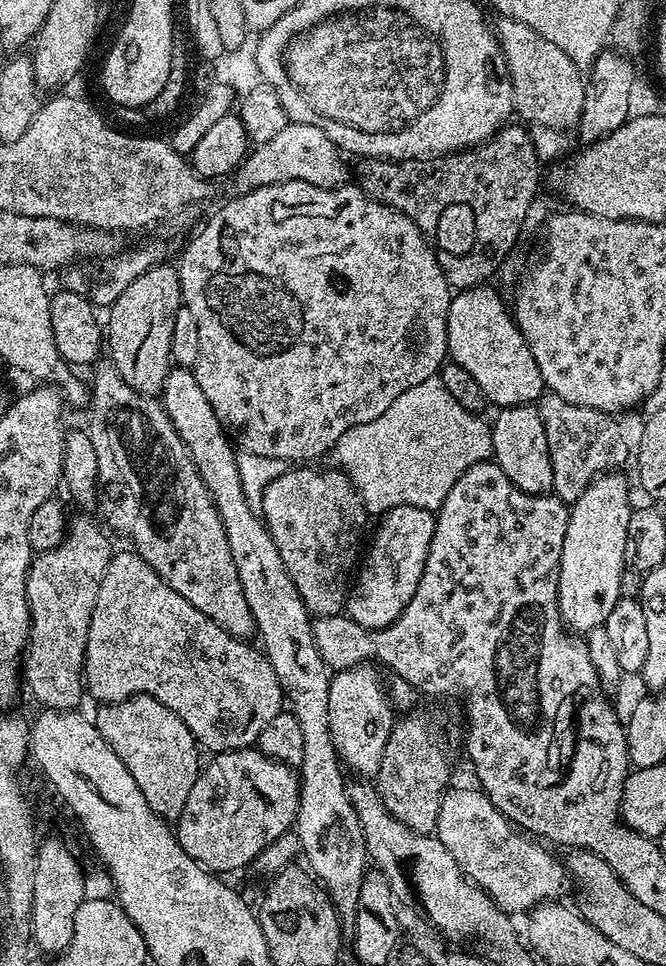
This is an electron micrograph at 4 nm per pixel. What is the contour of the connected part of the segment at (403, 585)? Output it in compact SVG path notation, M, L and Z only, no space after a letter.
M409 504L394 506L379 520L380 525L373 536L371 533L370 543L363 553L346 605L348 617L364 628L385 628L404 613L410 598L414 598L414 590L418 590L436 525L433 509Z

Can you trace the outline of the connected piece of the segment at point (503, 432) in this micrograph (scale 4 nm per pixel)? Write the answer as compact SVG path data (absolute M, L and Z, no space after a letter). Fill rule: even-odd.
M519 404L499 409L496 421L491 421L492 456L494 463L522 490L531 496L552 492L554 470L550 470L550 450L546 450L546 430L542 426L540 409L536 404Z

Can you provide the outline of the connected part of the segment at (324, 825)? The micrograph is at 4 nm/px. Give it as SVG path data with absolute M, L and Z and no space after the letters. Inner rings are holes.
M179 366L173 367L164 383L162 403L164 411L172 419L174 430L180 435L180 441L186 444L188 451L192 453L192 460L196 463L196 468L204 479L209 496L212 497L212 507L218 510L218 514L222 518L222 526L226 530L230 554L234 558L234 566L238 570L238 582L242 582L242 594L246 594L246 606L250 606L250 614L256 623L255 635L260 636L261 642L259 641L259 643L262 645L262 651L268 657L270 666L274 666L274 674L278 674L280 689L284 691L284 698L290 705L290 712L296 716L299 725L302 726L305 746L303 747L302 762L298 767L300 801L296 811L294 833L299 840L299 851L303 858L305 856L308 859L307 871L319 881L324 891L328 893L333 906L336 907L337 914L340 915L341 925L350 930L356 924L356 903L358 902L360 887L364 881L366 865L370 859L364 847L363 830L359 826L358 814L355 813L354 806L351 804L351 799L346 791L342 761L336 754L336 747L330 734L328 699L330 698L332 676L326 662L322 662L322 654L318 654L318 646L314 642L313 617L310 615L308 607L302 602L302 598L298 594L298 586L294 586L294 582L282 562L282 554L278 554L278 546L274 546L274 538L270 538L268 529L265 528L263 519L258 515L253 501L251 504L247 494L244 493L244 480L240 477L239 466L236 465L237 449L234 447L224 425L214 414L210 402L206 402L206 394L202 394L202 386L198 386L195 371Z

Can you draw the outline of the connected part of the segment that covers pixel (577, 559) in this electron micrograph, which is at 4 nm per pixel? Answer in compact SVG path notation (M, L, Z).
M613 470L603 476L597 476L593 484L571 505L566 526L566 538L562 542L560 559L560 578L556 582L560 599L560 616L573 633L588 634L599 629L610 618L610 610L622 598L620 579L625 570L624 551L626 550L626 526L630 526L630 514L634 501L628 497L628 480Z

